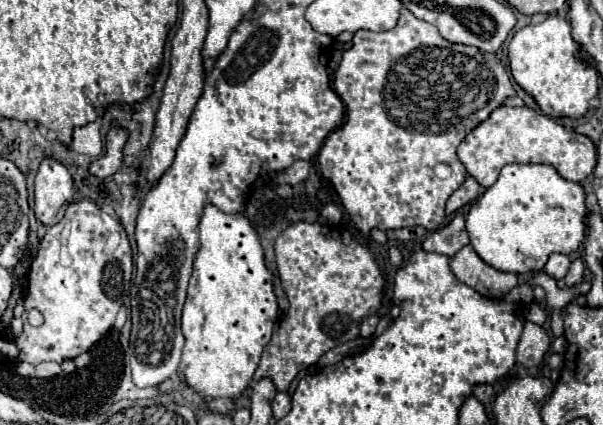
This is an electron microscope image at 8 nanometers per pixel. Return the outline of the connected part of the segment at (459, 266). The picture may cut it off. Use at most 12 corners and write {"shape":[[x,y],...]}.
{"shape":[[470,244],[450,268],[460,282],[486,298],[502,298],[516,274],[494,270]]}

